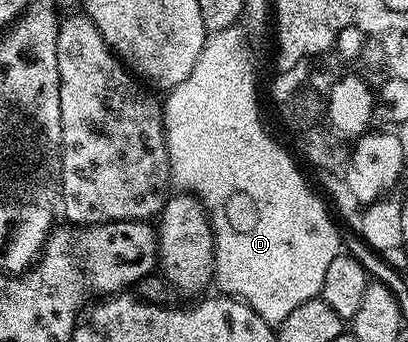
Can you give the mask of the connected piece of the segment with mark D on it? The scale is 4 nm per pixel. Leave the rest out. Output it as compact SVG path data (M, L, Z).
M235 25L228 29L211 31L207 34L204 49L200 49L200 57L196 57L196 65L192 65L192 73L180 81L165 96L162 103L162 127L166 130L166 152L170 158L170 177L173 186L182 193L193 193L202 200L202 206L210 217L210 226L214 228L214 277L213 282L223 296L241 299L242 302L255 311L258 316L271 325L277 325L296 309L296 305L304 305L304 301L317 299L321 296L324 285L324 272L336 257L343 250L343 236L338 233L338 227L330 220L322 199L306 184L300 168L294 164L294 159L266 132L262 124L262 115L258 112L258 87L254 84L254 63L250 60L250 51L246 48L247 32L241 26Z

